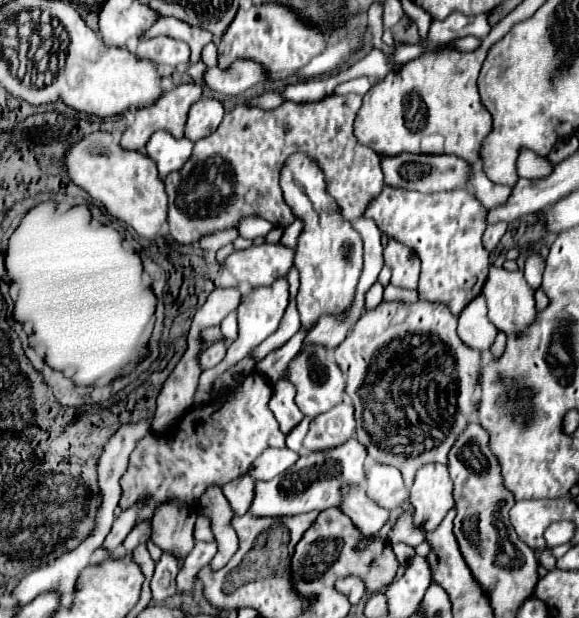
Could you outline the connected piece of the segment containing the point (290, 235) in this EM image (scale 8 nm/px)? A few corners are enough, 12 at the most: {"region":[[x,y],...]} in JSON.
{"region":[[301,221],[283,229],[279,243],[285,247],[295,247]]}

